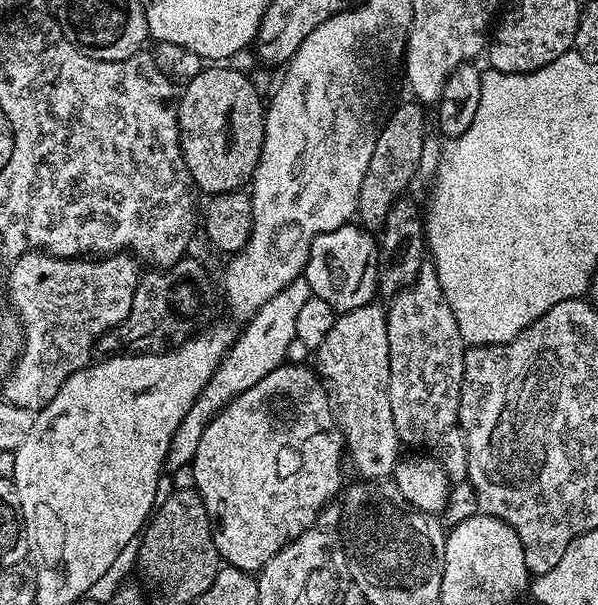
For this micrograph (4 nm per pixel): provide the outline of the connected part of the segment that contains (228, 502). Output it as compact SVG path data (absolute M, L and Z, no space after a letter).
M285 364L274 368L270 376L262 376L254 388L246 388L238 397L233 398L219 414L214 416L214 420L208 422L206 432L202 432L202 441L198 443L198 452L194 456L191 468L193 470L195 489L202 496L202 500L208 509L208 515L212 517L214 529L214 544L218 548L221 559L227 565L247 570L249 572L259 572L264 565L271 560L280 549L286 548L296 537L301 536L307 530L313 529L317 525L316 517L320 514L320 509L339 495L342 490L340 486L340 465L346 462L346 435L338 421L337 411L330 397L330 391L323 381L318 377L315 369L304 364Z

